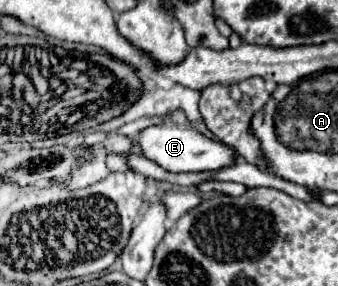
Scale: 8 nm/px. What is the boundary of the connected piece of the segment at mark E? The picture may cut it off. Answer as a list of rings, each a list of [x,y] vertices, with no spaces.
[[[154,125],[148,127],[140,133],[138,143],[144,151],[144,157],[148,157],[150,161],[158,163],[160,167],[164,167],[166,171],[172,173],[182,173],[182,171],[194,171],[194,173],[202,173],[202,171],[218,171],[224,167],[230,167],[238,161],[238,153],[234,147],[220,143],[216,139],[206,137],[204,133],[192,129],[192,127],[170,127],[170,125]]]

